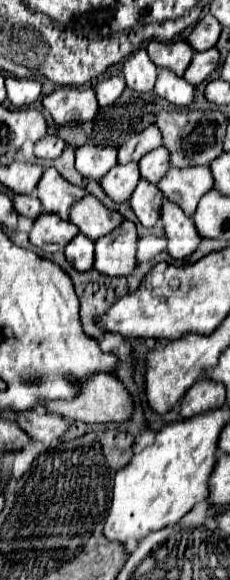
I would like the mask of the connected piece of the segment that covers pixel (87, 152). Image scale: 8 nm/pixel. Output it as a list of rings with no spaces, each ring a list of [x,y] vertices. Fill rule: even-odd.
[[[80,146],[76,148],[76,170],[84,178],[100,180],[112,166],[116,166],[118,150],[100,148],[100,146]]]

